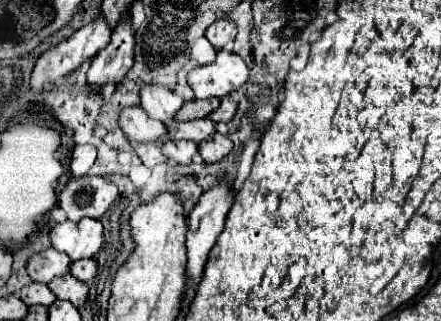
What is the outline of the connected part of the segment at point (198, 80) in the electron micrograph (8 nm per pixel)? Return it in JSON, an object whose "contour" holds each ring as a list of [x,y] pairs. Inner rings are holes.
{"contour":[[[224,46],[216,52],[216,60],[206,66],[198,66],[188,74],[188,86],[194,90],[194,96],[204,98],[222,98],[238,90],[250,76],[246,62],[232,52],[230,46]]]}

